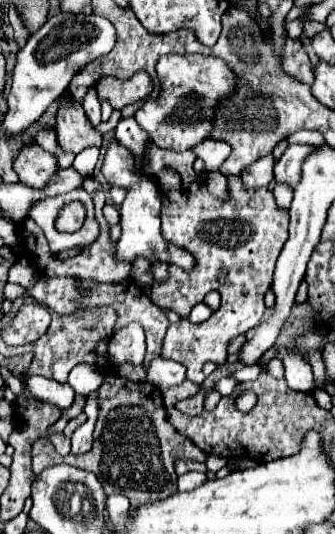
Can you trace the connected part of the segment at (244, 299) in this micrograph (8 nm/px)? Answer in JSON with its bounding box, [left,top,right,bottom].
[149,145,289,385]

